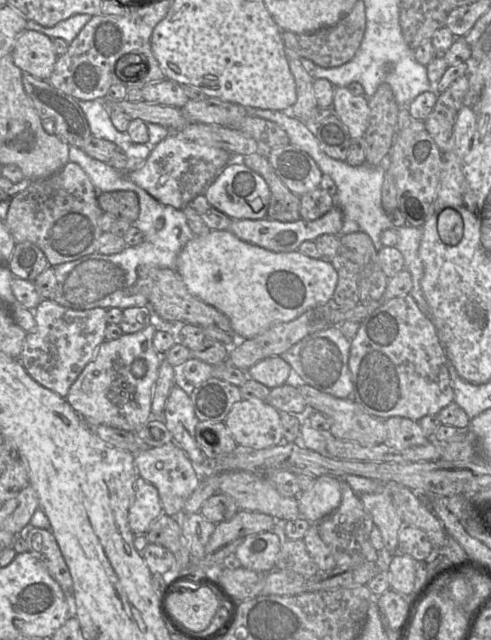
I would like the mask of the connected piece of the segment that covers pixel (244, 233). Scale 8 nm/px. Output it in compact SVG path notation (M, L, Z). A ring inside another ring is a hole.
M335 205L322 217L307 221L299 219L294 222L280 222L277 220L264 219L232 219L229 231L242 241L257 245L272 252L293 252L297 251L304 241L315 241L324 234L333 234L339 236L343 227L343 213Z

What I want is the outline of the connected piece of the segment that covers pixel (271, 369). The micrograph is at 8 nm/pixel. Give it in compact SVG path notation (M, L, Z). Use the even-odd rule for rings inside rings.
M281 356L265 358L247 370L251 378L269 389L282 386L295 376L295 371Z

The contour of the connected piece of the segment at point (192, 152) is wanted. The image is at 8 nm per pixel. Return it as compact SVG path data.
M172 132L152 147L147 160L127 177L159 202L183 210L196 196L204 194L231 159L232 154L226 150L188 141Z

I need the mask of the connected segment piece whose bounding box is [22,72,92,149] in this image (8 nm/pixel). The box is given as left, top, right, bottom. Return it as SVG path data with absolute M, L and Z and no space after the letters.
M27 72L22 74L22 83L39 117L54 122L55 135L70 146L83 149L92 133L79 100Z

